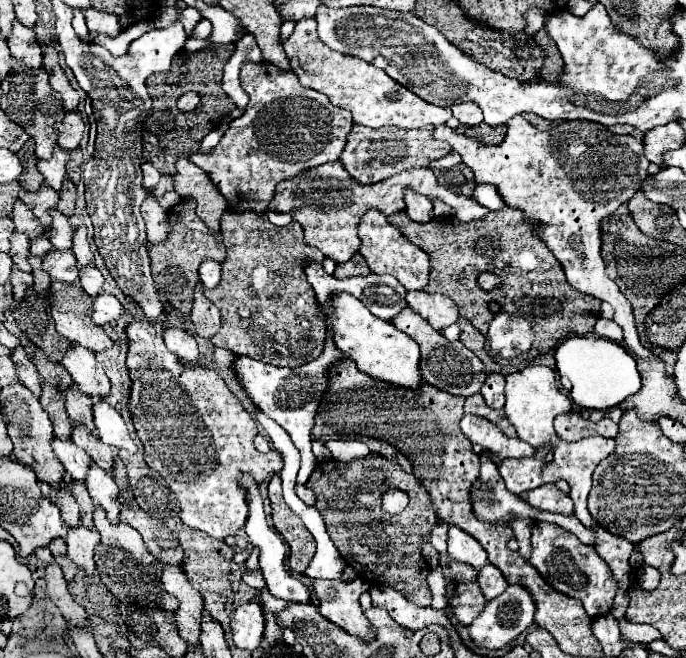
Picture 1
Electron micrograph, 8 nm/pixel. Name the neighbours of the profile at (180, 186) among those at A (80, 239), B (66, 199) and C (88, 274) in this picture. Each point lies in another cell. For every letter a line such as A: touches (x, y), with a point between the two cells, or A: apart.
A: apart
B: apart
C: apart

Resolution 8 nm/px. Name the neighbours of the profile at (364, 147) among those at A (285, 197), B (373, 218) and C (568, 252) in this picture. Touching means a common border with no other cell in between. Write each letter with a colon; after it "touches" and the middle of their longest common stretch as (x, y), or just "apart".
A: touches (380, 180)
B: apart
C: touches (441, 140)

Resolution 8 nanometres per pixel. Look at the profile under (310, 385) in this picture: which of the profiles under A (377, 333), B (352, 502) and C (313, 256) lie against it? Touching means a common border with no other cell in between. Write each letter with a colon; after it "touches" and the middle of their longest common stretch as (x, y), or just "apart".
A: touches (336, 344)
B: touches (311, 472)
C: touches (285, 365)

